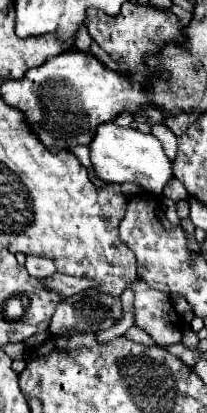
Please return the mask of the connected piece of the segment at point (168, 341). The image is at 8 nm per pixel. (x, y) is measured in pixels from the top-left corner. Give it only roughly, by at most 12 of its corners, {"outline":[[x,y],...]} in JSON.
{"outline":[[133,281],[135,327],[157,345],[181,341],[167,293]]}

